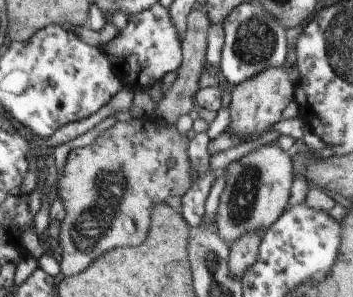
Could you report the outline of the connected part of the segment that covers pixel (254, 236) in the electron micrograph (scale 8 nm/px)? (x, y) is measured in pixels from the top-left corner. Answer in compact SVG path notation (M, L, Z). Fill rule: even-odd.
M248 231L231 244L228 269L232 277L240 280L242 275L258 261L260 241L264 233L265 231Z

